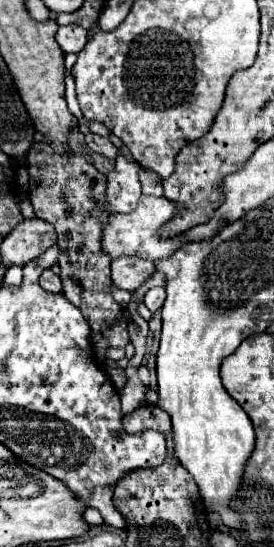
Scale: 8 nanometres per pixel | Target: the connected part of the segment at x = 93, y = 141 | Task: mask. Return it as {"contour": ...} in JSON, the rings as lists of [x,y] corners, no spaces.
{"contour":[[[87,134],[87,136],[85,136],[85,142],[87,142],[87,146],[89,146],[93,152],[103,154],[103,156],[107,156],[107,158],[111,158],[111,160],[117,158],[117,148],[111,144],[109,138],[103,138],[103,136],[97,136],[97,134]]]}

